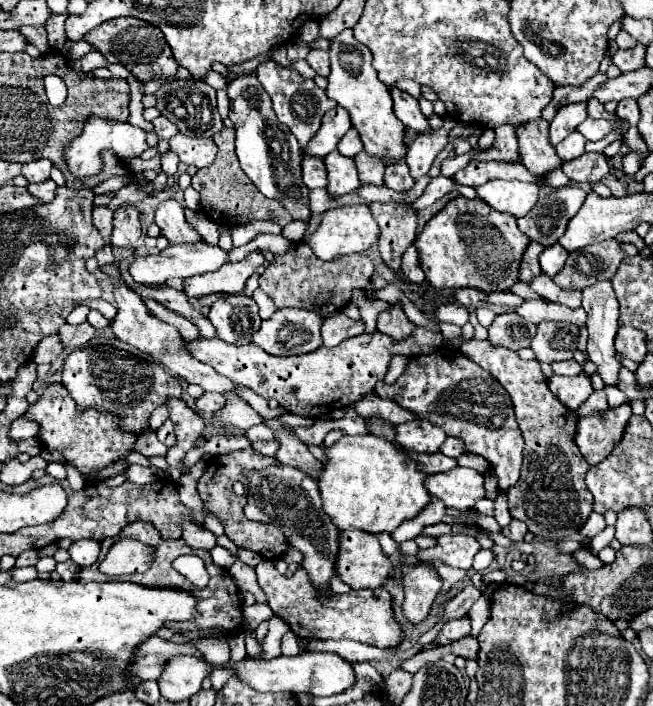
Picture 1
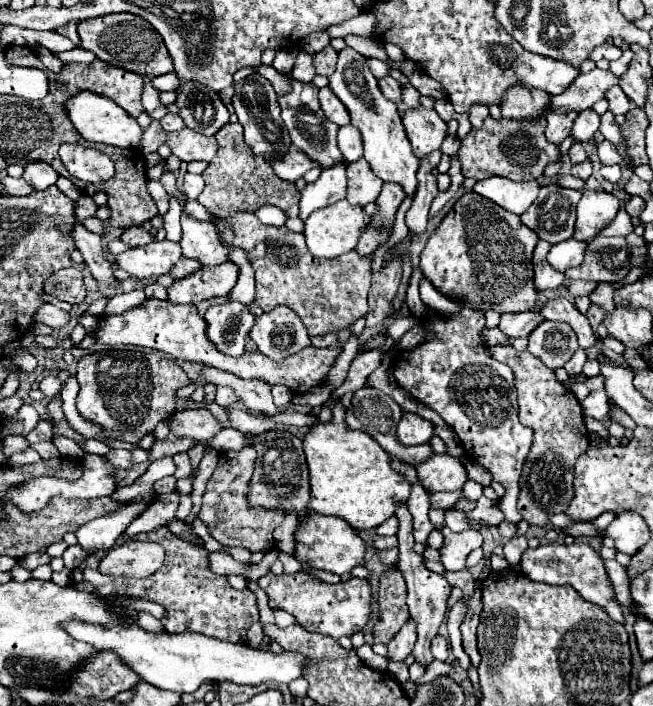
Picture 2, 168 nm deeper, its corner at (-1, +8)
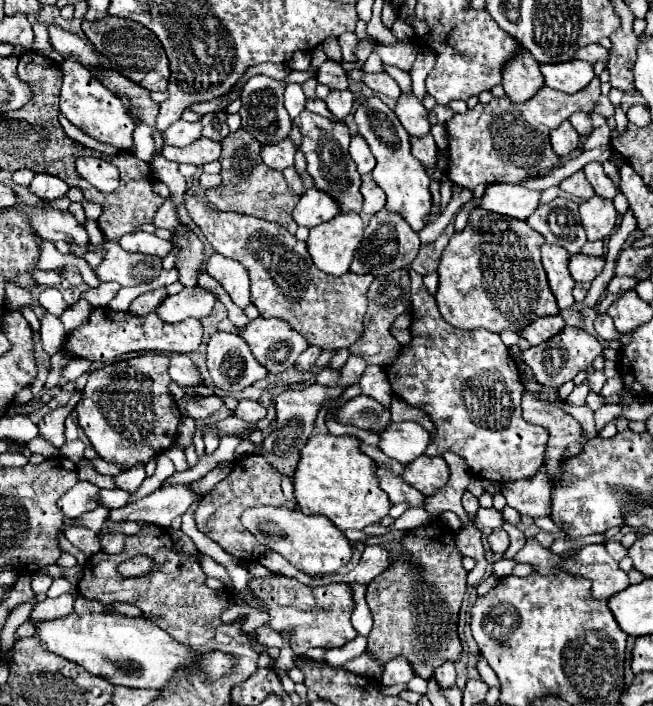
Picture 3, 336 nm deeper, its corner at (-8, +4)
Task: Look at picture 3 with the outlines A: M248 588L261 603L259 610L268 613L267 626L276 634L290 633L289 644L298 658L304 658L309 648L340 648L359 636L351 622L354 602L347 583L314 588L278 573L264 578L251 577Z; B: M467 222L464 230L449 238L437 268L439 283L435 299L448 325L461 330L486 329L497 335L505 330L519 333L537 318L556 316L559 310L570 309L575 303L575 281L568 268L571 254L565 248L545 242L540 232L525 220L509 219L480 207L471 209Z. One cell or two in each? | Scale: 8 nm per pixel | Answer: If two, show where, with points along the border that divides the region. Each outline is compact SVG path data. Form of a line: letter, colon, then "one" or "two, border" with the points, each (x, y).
A: one
B: two, border (544, 240), (539, 246), (540, 261), (546, 274), (549, 289), (553, 293), (559, 309)

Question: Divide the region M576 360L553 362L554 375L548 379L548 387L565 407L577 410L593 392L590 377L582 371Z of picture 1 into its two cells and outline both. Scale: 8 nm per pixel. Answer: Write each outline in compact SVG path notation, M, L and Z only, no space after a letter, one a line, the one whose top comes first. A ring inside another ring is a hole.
M565 360L560 362L553 362L551 368L553 368L554 375L574 377L578 376L582 371L582 367L576 360Z
M581 371L578 376L552 375L548 387L565 407L577 410L593 392L590 377Z

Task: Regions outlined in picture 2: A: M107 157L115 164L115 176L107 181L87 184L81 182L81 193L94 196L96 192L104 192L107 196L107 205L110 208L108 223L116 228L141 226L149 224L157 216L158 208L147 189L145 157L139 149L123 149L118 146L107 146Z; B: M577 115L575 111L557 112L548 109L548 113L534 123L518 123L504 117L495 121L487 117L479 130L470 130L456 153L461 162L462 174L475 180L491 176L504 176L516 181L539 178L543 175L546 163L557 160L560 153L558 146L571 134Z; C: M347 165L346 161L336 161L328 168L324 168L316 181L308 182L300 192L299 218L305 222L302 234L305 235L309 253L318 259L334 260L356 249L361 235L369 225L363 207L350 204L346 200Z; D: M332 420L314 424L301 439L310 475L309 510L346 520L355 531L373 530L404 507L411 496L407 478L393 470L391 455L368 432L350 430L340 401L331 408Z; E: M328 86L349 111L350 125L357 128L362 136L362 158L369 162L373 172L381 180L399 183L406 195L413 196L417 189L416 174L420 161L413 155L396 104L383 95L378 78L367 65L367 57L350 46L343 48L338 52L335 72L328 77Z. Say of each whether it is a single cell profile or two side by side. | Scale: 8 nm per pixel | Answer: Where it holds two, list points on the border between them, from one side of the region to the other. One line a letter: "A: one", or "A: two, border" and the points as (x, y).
A: one
B: two, border (544, 116), (545, 125), (543, 133), (557, 147)
C: two, border (345, 199), (338, 199), (316, 209), (304, 221)
D: one
E: one

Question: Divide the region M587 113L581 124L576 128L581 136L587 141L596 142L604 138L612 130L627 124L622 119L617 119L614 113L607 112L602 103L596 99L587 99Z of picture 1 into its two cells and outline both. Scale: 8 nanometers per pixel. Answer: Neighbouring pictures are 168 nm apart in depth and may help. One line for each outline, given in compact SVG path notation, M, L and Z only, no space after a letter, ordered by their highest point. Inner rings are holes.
M587 99L587 113L588 117L593 119L604 119L608 121L617 121L614 113L607 112L602 103L597 102L596 99Z
M587 117L581 122L581 124L578 124L576 131L580 132L580 135L584 136L585 140L596 142L601 140L601 138L604 138L612 130L625 124L627 124L626 121L622 119L608 121Z

